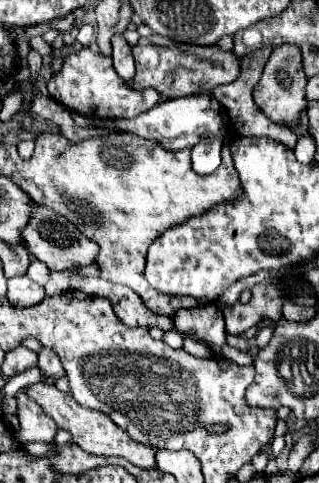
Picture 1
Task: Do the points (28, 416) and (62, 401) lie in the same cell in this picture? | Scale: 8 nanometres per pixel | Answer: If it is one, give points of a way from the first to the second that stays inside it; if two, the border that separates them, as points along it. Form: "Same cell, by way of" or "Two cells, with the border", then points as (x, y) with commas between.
Two cells, with the border (24, 389), (28, 399), (34, 400), (47, 416), (55, 420), (60, 429)

